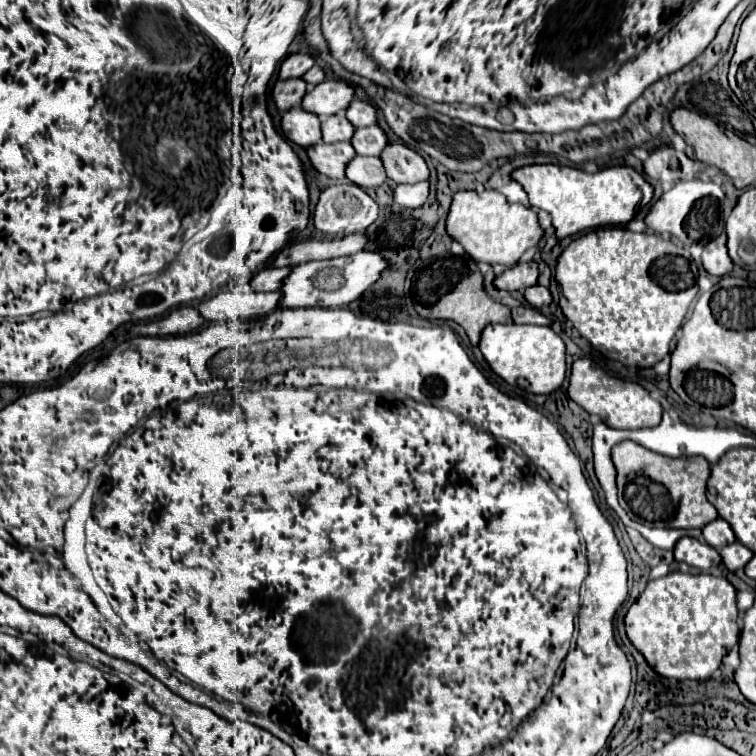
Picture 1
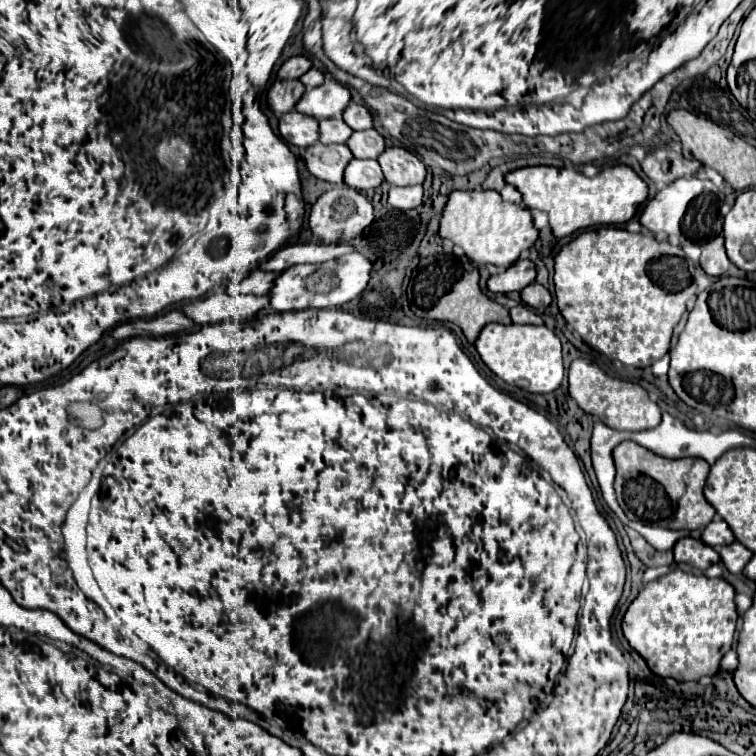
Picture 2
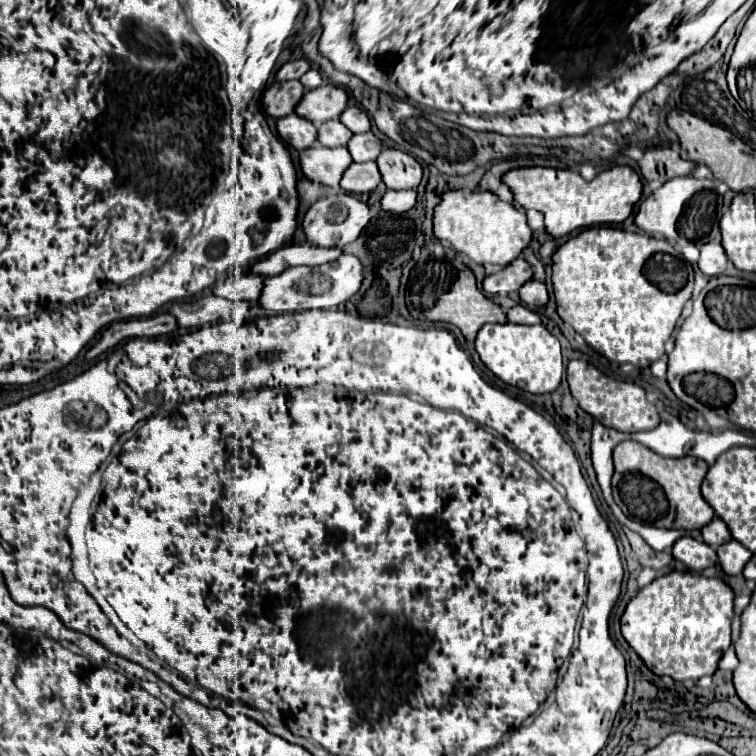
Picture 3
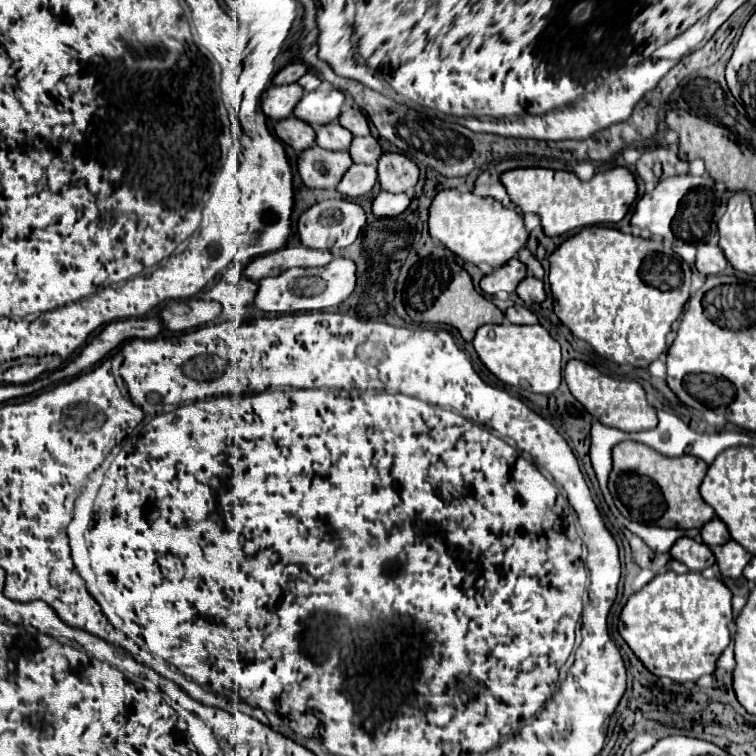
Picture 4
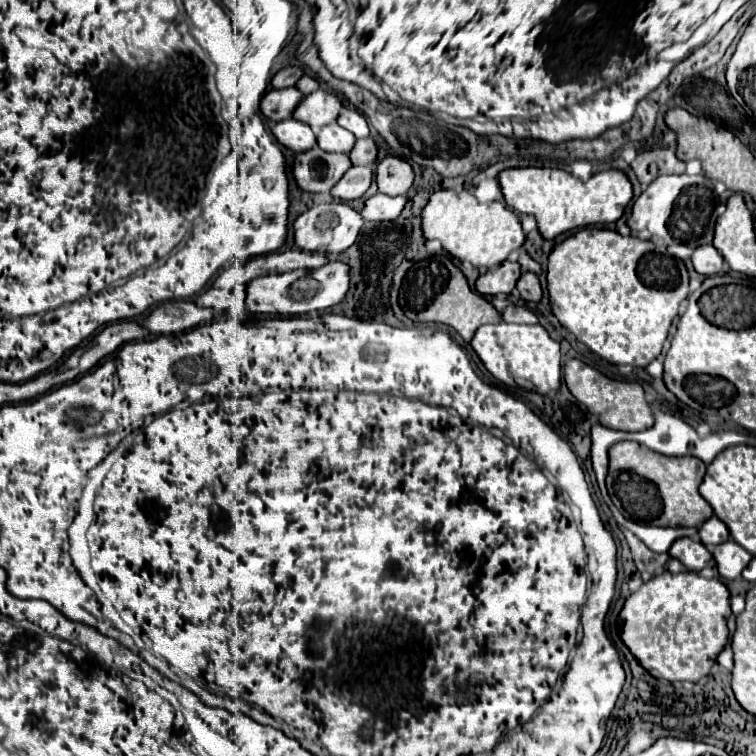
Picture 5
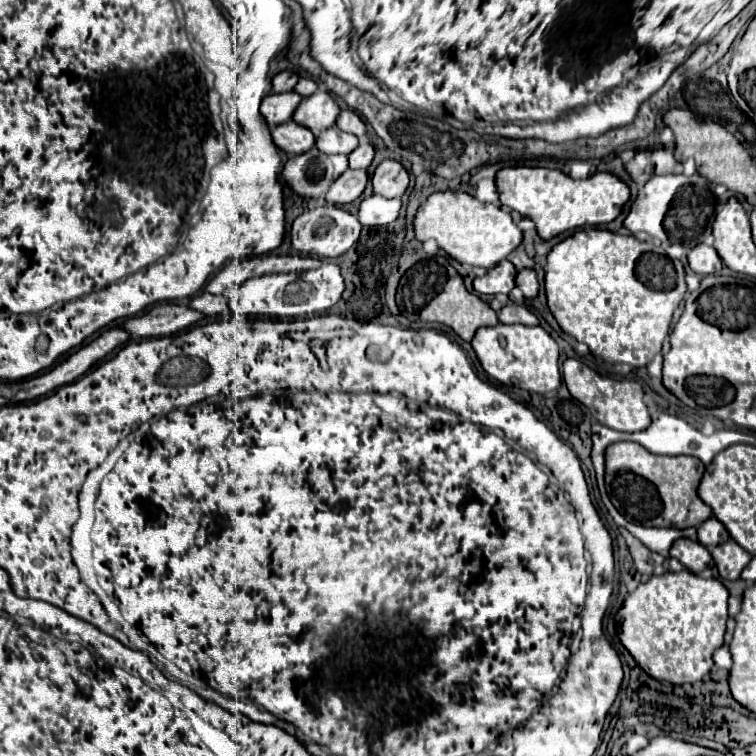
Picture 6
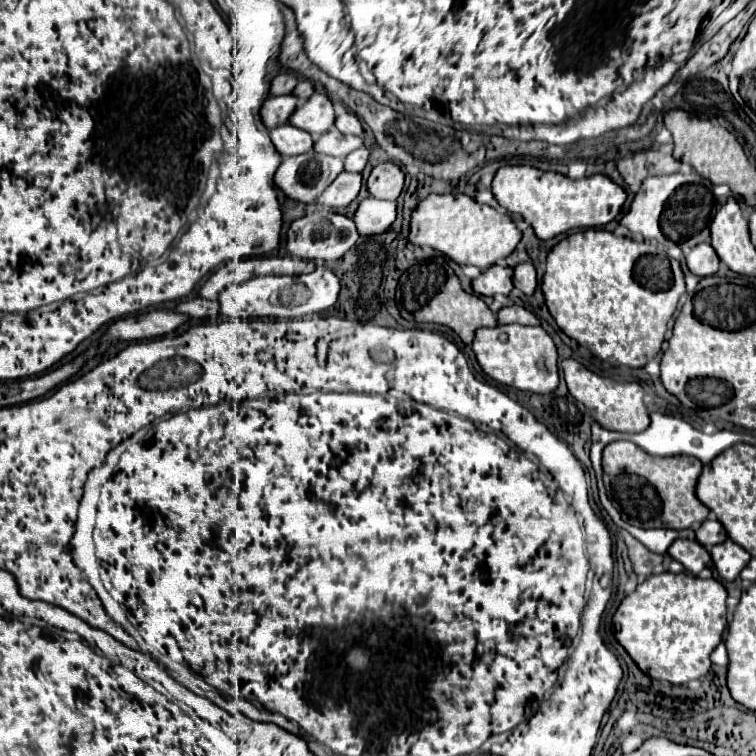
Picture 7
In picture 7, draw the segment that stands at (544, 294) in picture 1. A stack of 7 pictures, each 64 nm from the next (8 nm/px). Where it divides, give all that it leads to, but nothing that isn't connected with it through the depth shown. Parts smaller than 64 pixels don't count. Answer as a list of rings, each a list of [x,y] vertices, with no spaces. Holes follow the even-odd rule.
[[[524,262],[524,264],[518,264],[514,268],[514,286],[518,290],[522,290],[526,296],[532,296],[538,282],[536,282],[536,270],[530,262]]]

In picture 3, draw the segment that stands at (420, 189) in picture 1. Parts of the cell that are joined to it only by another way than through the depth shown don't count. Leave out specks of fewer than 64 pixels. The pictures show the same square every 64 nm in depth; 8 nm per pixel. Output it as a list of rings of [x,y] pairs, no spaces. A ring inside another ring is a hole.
[[[386,190],[386,194],[382,196],[382,210],[392,214],[402,214],[414,208],[416,200],[418,200],[416,190]]]

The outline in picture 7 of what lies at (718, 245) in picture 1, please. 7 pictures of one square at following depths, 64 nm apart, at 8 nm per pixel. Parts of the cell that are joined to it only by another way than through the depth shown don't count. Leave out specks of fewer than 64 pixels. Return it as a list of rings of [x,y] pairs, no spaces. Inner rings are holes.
[[[698,244],[686,254],[686,264],[696,276],[712,276],[718,272],[720,258],[710,244]]]

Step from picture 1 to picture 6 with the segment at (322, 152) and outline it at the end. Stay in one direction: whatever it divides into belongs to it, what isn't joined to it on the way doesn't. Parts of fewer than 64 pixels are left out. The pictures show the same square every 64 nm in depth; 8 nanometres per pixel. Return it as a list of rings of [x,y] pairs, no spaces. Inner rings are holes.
[[[312,148],[304,154],[292,156],[284,170],[282,180],[286,180],[292,190],[300,196],[318,198],[326,194],[330,184],[348,170],[348,156],[344,154],[322,154],[318,148]]]

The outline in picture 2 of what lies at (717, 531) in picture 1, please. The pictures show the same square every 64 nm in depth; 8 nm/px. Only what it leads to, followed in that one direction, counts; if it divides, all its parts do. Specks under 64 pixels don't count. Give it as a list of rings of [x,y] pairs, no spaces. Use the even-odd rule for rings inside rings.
[[[716,518],[716,520],[712,520],[712,522],[704,528],[702,540],[704,540],[708,546],[718,548],[718,546],[724,546],[724,544],[732,544],[736,538],[734,538],[730,526],[728,526],[724,520]]]

